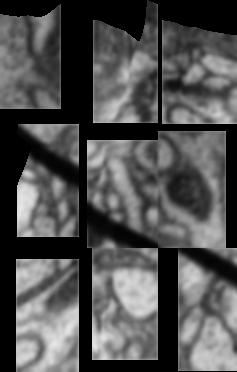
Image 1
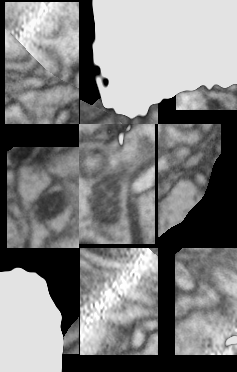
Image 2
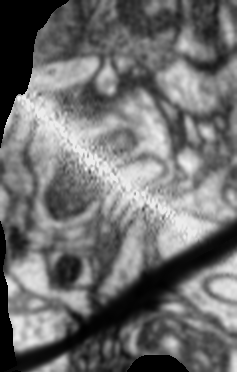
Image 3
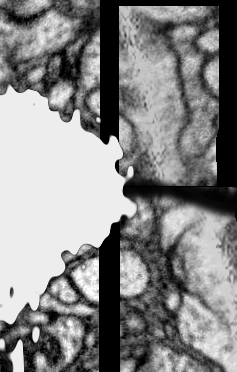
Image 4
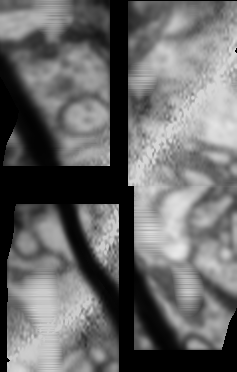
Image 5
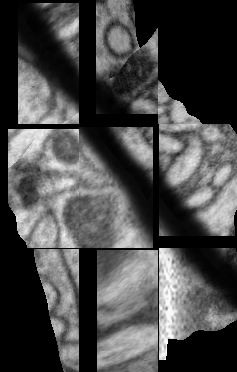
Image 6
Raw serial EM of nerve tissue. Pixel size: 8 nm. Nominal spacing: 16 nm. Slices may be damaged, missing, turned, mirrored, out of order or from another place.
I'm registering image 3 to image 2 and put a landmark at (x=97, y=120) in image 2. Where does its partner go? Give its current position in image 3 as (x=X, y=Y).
(x=34, y=186)

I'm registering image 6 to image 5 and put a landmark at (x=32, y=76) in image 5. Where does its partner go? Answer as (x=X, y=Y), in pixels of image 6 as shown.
(x=141, y=272)

